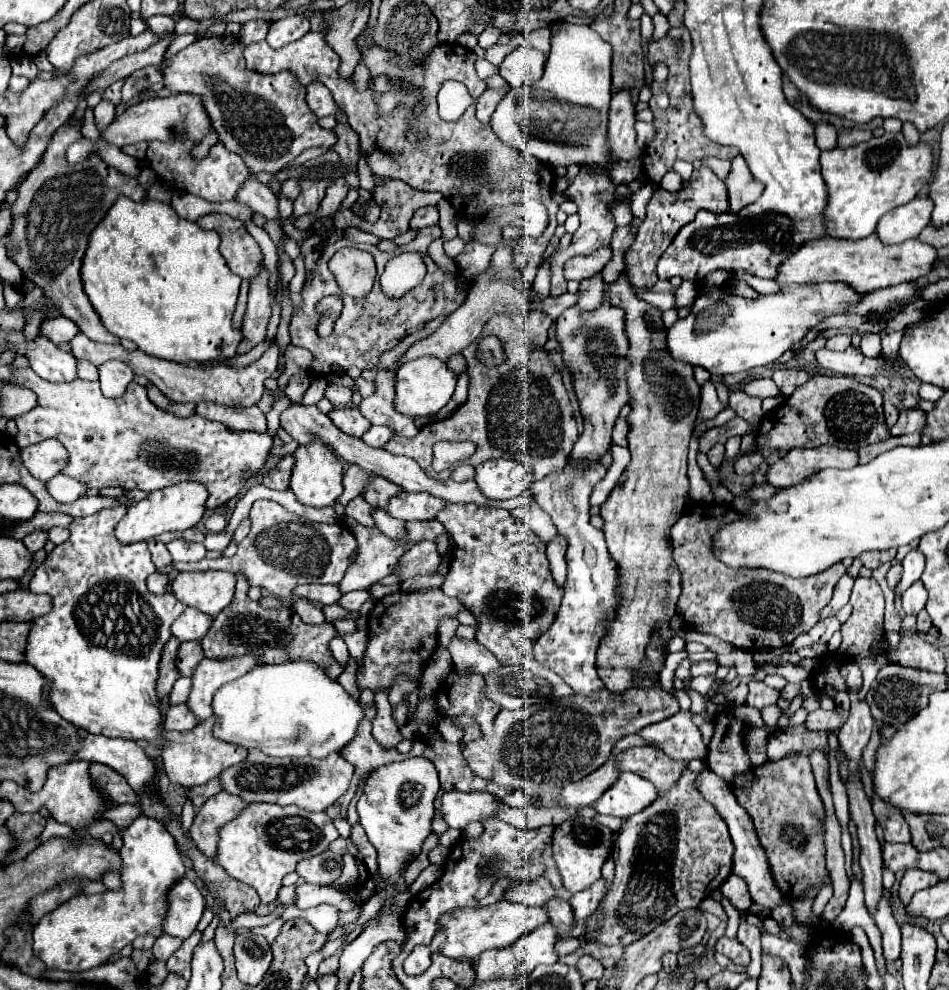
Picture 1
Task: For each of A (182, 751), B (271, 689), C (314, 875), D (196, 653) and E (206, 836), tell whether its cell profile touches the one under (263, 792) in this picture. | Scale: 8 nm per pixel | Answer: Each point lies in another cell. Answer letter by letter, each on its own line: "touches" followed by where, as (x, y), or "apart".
A: touches (234, 764)
B: touches (291, 756)
C: apart
D: apart
E: touches (235, 795)

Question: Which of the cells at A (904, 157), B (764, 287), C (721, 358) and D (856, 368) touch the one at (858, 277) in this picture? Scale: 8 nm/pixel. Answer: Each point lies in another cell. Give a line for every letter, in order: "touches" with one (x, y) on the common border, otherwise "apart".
A: touches (848, 239)
B: touches (778, 283)
C: touches (826, 281)
D: apart

